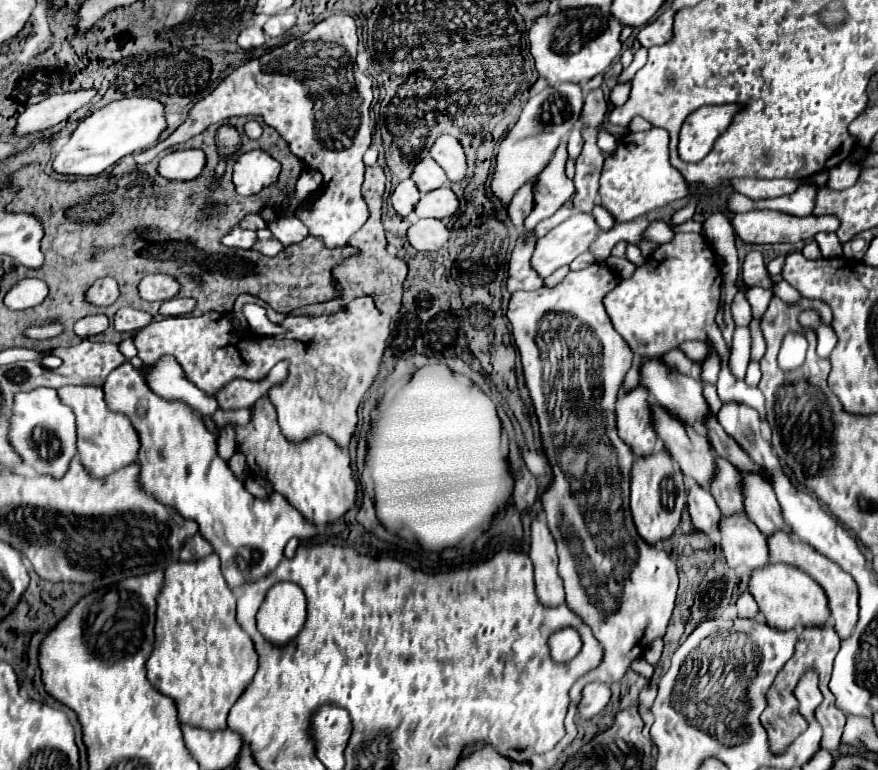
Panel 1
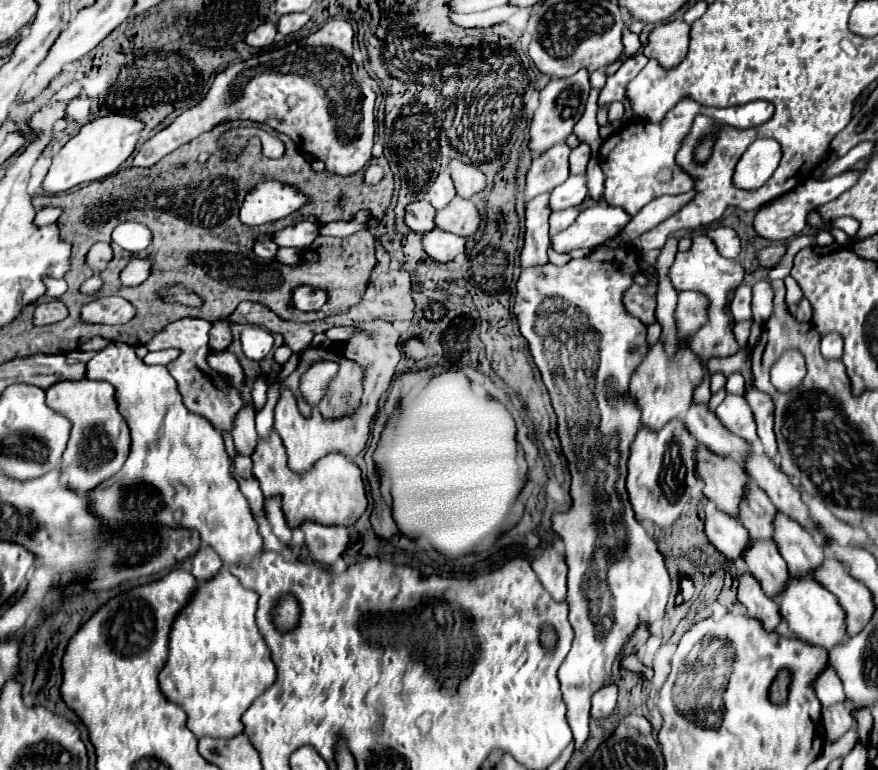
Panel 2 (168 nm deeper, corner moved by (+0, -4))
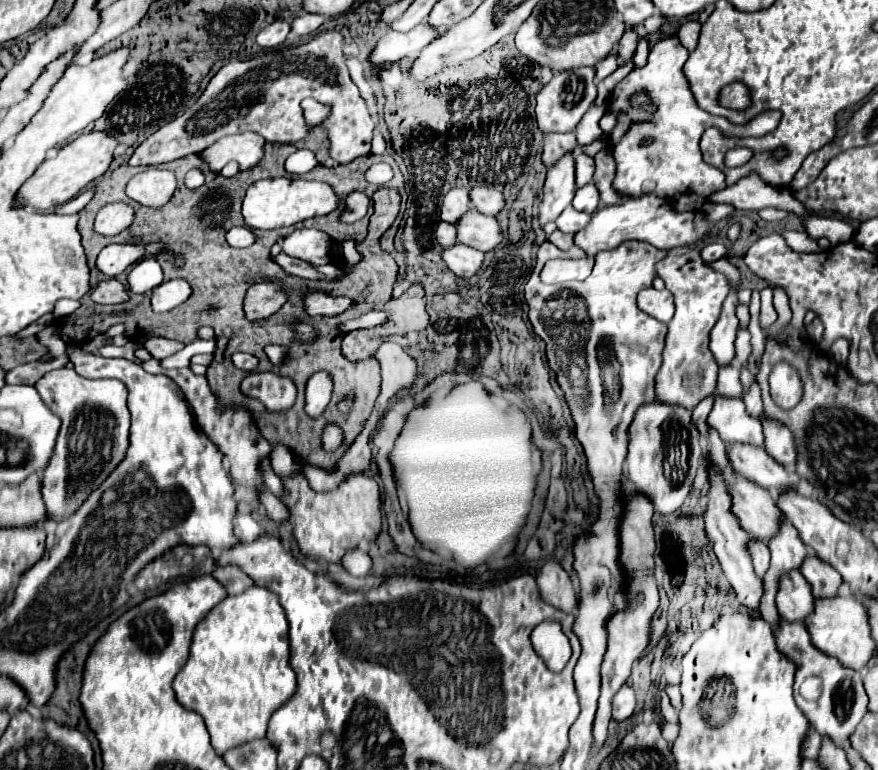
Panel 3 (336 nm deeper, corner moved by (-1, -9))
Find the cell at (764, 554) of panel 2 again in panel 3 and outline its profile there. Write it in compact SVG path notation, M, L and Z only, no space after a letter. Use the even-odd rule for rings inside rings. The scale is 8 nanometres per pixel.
M794 570L794 574L786 574L786 578L780 578L776 606L778 614L790 622L804 620L806 614L812 612L814 596L810 584L802 578L798 570Z

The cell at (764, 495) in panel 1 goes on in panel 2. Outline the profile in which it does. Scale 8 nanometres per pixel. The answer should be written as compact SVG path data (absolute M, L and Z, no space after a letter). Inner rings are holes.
M777 513L777 537L773 537L773 541L795 577L811 575L825 559L825 553L821 551L823 547L817 545L817 539L783 513Z

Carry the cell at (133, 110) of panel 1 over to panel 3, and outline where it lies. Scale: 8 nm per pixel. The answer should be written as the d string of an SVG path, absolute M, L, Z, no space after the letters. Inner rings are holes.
M88 132L72 140L70 144L62 146L58 156L52 160L44 160L42 166L22 184L22 190L18 192L18 202L22 206L32 206L36 210L50 210L60 204L66 204L68 200L76 198L84 186L98 180L114 160L114 150L120 142L110 132Z

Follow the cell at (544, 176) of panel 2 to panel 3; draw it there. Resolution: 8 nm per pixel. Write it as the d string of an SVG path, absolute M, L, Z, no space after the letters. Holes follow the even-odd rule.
M572 132L568 134L546 134L544 138L544 152L542 152L542 162L546 168L554 166L554 162L558 162L558 158L562 158L562 154L566 152L574 152L576 150L576 136Z

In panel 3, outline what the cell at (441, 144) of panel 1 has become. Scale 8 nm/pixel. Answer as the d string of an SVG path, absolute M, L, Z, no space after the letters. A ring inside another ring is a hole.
M474 186L470 190L470 202L482 214L496 214L504 206L504 196L496 186Z

